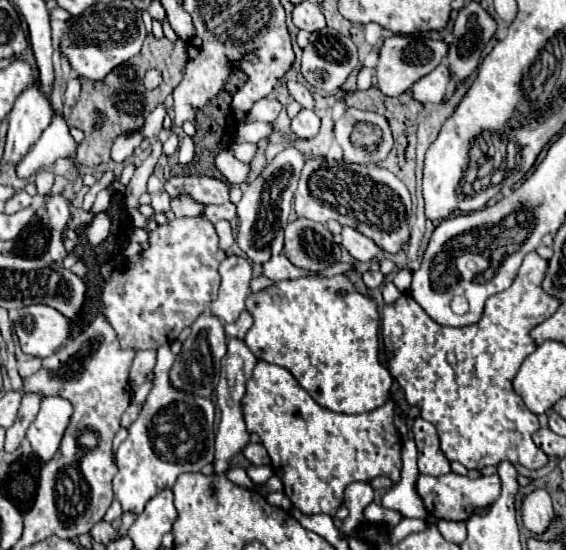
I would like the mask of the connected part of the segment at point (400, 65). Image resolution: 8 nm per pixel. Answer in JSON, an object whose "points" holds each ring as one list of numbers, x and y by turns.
{"points":[[390,36,380,48,380,60,376,66,376,86,386,96,400,96,408,92,420,78,430,74,446,56,448,46,442,40,416,38,416,36]]}

